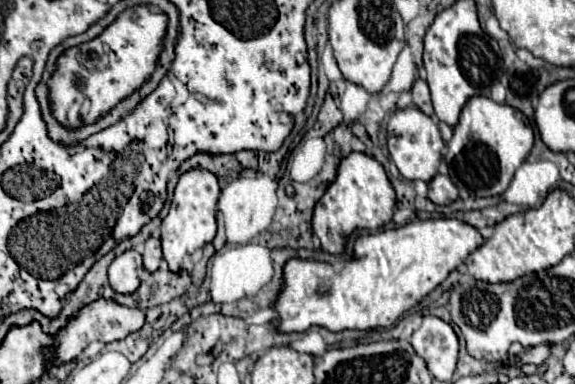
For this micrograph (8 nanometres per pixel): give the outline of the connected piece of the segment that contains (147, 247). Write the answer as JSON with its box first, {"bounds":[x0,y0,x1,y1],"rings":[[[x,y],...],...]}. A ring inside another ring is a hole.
{"bounds":[143,237,161,271],"rings":[[[149,237],[143,245],[143,267],[147,271],[157,271],[161,263],[161,241],[157,237]]]}

